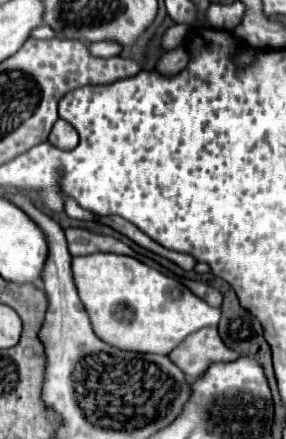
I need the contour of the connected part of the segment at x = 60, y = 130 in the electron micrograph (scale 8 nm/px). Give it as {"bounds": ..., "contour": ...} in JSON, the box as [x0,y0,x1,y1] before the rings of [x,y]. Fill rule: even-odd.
{"bounds":[48,119,78,151],"contour":[[[58,119],[54,123],[54,127],[52,127],[52,131],[50,131],[48,141],[52,145],[56,145],[58,149],[62,149],[62,151],[70,151],[70,149],[74,149],[78,145],[78,133],[70,123]]]}

